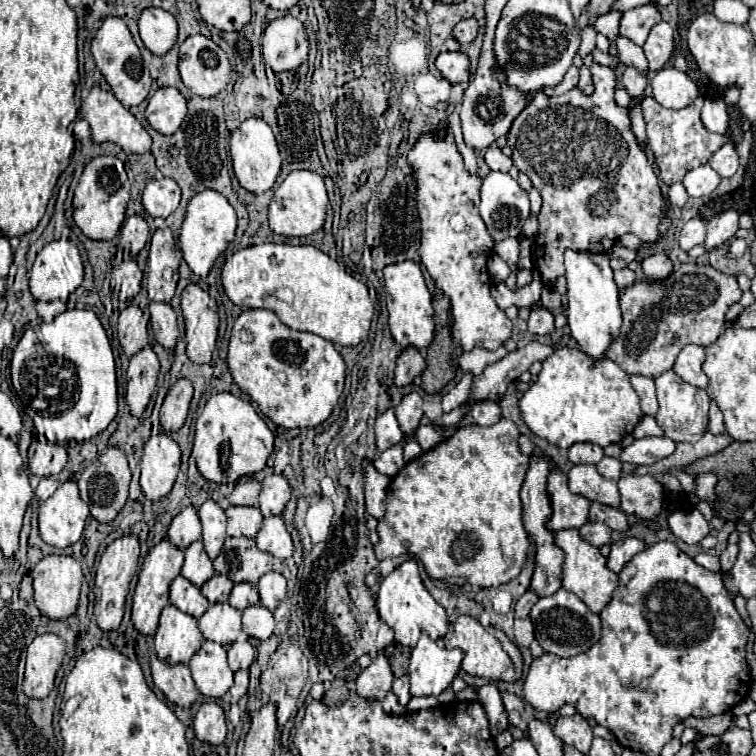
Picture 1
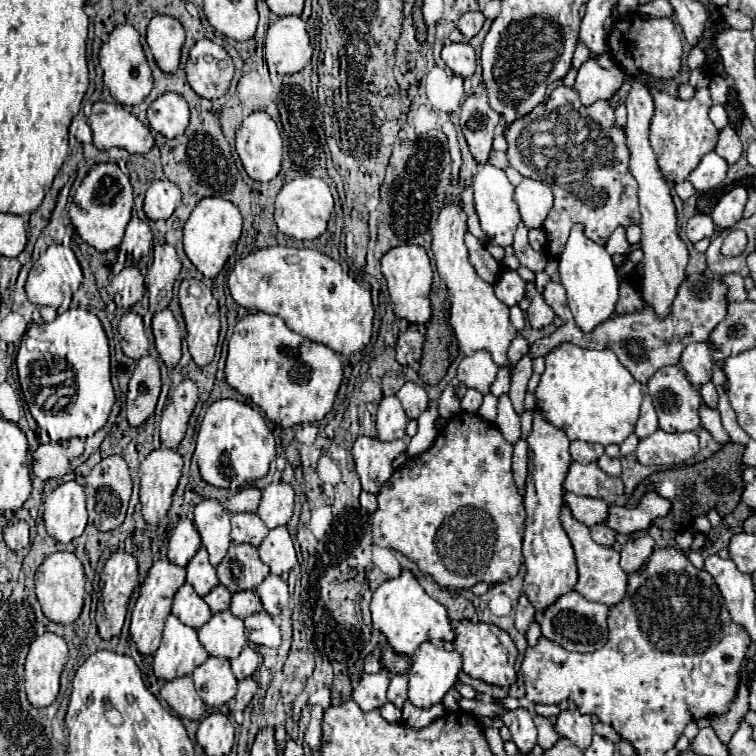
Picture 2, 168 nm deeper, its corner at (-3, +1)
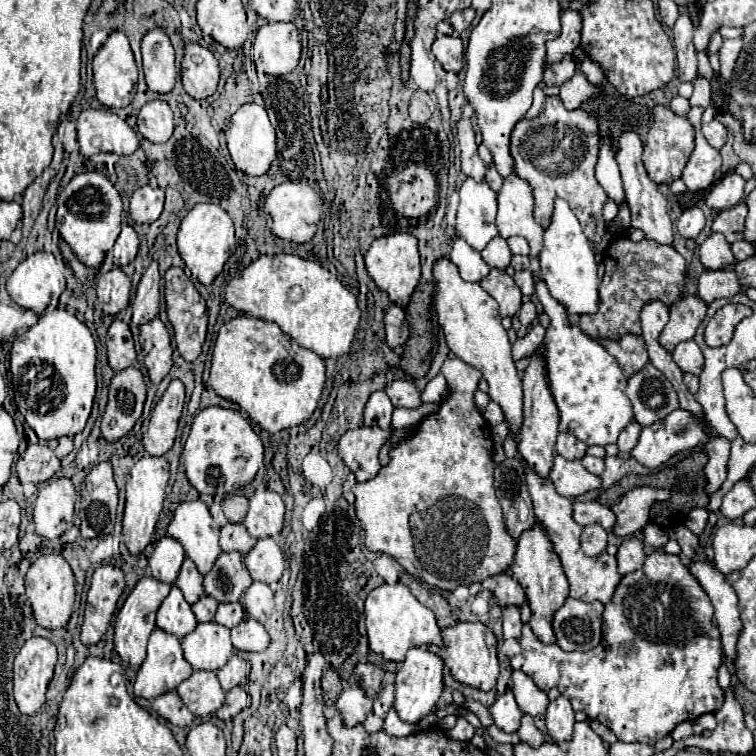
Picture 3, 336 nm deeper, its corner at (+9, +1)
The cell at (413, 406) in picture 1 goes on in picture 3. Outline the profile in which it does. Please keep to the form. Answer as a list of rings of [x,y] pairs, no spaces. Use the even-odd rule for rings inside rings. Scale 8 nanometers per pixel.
[[[394,380],[386,384],[386,394],[392,400],[392,404],[398,408],[418,408],[420,402],[420,392],[412,384],[412,380]]]

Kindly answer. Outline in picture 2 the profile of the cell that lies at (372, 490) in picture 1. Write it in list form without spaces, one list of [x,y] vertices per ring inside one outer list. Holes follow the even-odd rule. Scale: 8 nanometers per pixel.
[[[358,436],[352,446],[352,456],[362,482],[362,490],[378,494],[380,486],[392,476],[392,460],[406,450],[402,440],[382,442],[370,436]]]

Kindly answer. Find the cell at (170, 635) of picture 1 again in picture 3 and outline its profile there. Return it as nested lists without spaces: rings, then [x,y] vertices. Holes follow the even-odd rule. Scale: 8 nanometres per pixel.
[[[154,628],[148,640],[148,656],[134,680],[134,694],[152,700],[174,690],[190,674],[192,666],[184,658],[180,640],[162,628]]]

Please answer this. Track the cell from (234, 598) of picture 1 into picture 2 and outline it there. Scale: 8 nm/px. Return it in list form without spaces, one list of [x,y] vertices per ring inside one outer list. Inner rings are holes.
[[[244,590],[244,592],[236,592],[232,596],[232,604],[230,604],[230,612],[238,618],[248,618],[256,612],[262,610],[262,602],[258,598],[258,594],[254,590]]]

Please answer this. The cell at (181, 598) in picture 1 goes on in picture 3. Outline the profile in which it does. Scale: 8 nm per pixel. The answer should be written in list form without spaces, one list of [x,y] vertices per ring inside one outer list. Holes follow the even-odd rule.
[[[172,588],[170,594],[164,598],[162,606],[158,608],[156,624],[164,628],[166,632],[172,632],[178,638],[184,638],[192,628],[196,628],[198,620],[190,608],[190,604],[184,600],[180,588]]]

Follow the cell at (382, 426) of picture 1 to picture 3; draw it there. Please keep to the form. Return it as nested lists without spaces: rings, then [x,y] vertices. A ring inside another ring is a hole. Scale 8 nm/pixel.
[[[384,390],[374,392],[364,408],[364,426],[378,426],[382,430],[392,430],[392,402]]]

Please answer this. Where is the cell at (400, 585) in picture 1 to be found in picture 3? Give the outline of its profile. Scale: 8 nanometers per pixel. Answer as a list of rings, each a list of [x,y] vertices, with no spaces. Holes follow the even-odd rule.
[[[396,582],[396,584],[382,584],[374,588],[364,606],[364,616],[366,616],[366,628],[368,628],[368,640],[370,640],[370,650],[376,654],[382,654],[386,660],[402,662],[404,654],[414,648],[414,646],[428,646],[436,644],[442,646],[442,636],[440,628],[436,624],[434,612],[420,604],[408,586]]]

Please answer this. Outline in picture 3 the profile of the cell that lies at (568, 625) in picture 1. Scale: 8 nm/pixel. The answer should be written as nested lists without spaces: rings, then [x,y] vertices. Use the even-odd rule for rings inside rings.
[[[568,598],[552,616],[556,644],[566,652],[586,652],[598,646],[602,610],[602,602],[582,602]]]

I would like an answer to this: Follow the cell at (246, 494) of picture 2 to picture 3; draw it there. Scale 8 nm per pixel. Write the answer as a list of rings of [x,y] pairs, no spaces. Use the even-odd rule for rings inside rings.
[[[226,496],[222,502],[222,510],[228,522],[242,522],[248,510],[248,498],[244,496]]]

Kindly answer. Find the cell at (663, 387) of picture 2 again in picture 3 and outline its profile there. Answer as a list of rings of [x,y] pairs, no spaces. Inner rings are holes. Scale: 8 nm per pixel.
[[[650,362],[628,380],[624,392],[634,406],[634,418],[640,426],[654,424],[678,410],[678,396],[670,380]]]

